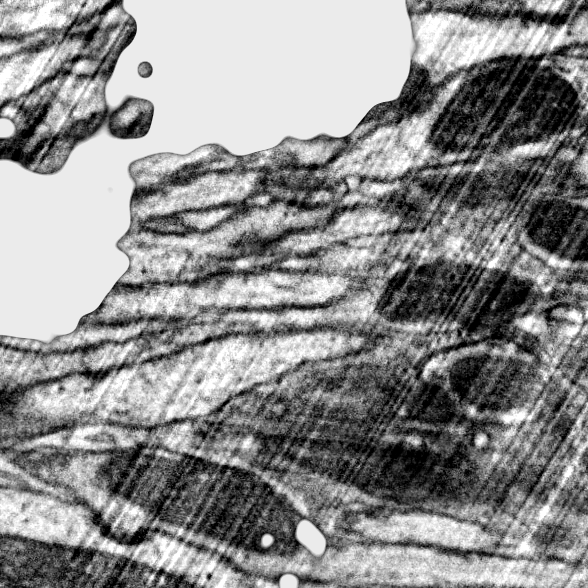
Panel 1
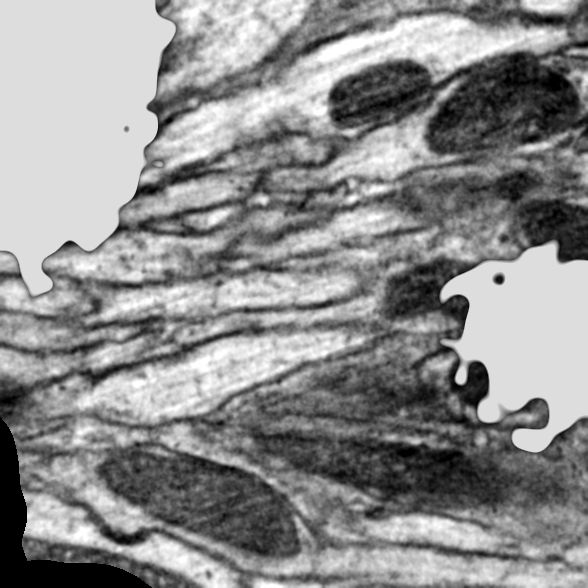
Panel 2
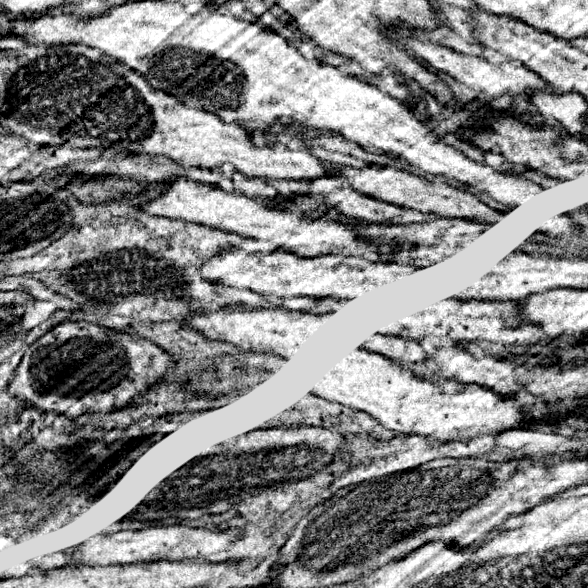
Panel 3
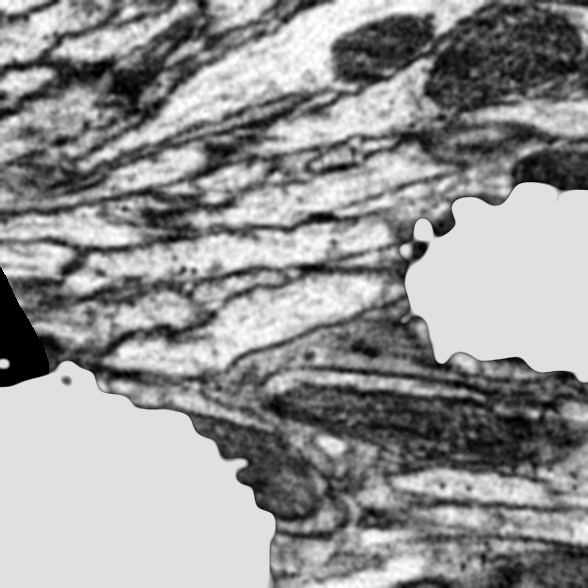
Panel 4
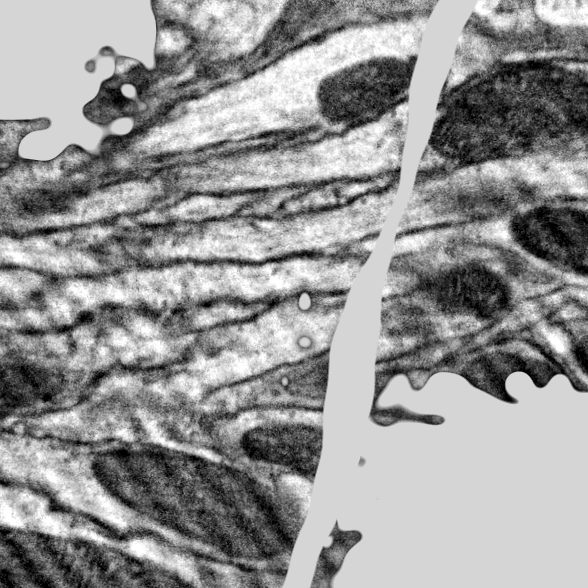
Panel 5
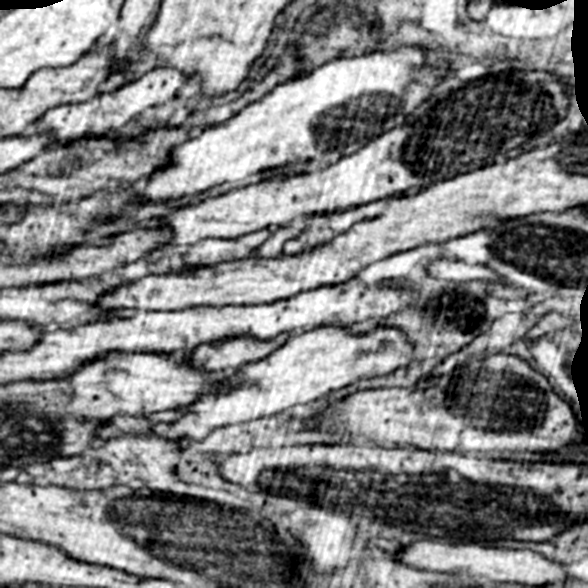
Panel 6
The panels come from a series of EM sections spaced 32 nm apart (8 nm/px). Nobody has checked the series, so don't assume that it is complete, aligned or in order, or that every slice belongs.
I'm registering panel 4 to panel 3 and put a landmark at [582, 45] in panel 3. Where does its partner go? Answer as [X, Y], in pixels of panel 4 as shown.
[2, 22]

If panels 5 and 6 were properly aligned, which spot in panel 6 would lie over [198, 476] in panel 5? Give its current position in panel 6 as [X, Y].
[209, 516]

